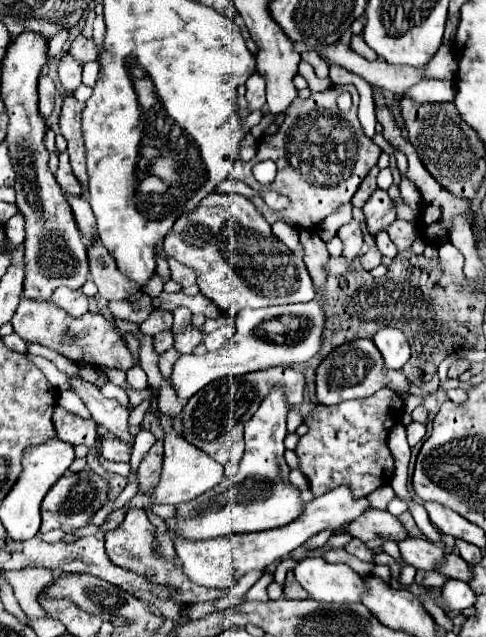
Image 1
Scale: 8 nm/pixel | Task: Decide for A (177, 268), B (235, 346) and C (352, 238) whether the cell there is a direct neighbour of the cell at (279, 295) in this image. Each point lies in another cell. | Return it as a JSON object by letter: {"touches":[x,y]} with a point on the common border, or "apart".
{"A":{"touches":[183,264]},"B":{"touches":[276,305]},"C":"apart"}

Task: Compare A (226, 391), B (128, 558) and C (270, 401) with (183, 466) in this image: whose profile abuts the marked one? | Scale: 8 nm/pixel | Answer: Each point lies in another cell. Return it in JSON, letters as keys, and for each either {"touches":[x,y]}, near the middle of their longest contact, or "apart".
{"A":{"touches":[197,447]},"B":{"touches":[124,517]},"C":{"touches":[195,496]}}

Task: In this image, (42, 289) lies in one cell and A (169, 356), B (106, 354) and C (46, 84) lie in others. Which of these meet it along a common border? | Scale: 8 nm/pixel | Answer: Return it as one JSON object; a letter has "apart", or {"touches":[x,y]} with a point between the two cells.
{"A":"apart","B":{"touches":[34,299]},"C":{"touches":[38,97]}}

